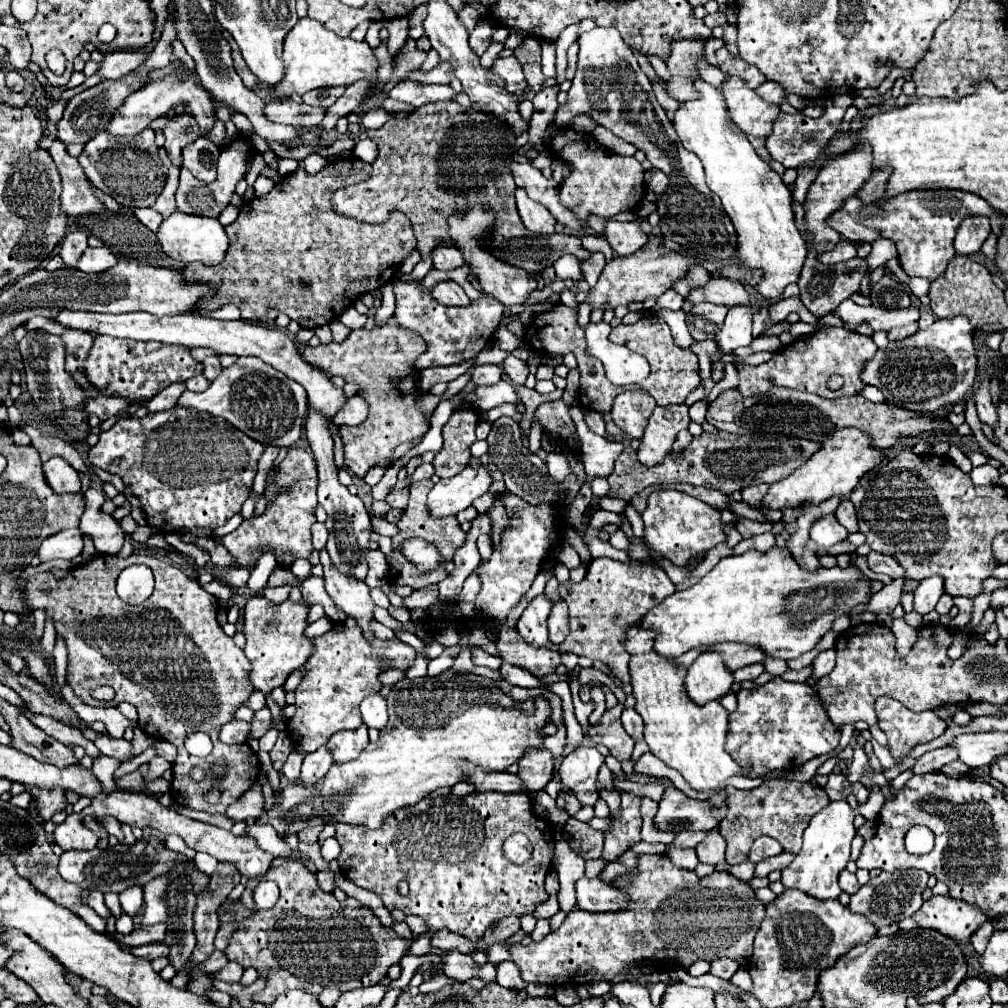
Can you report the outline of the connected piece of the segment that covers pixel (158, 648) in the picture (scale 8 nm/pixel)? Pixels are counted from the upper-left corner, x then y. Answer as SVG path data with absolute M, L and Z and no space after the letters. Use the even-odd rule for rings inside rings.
M98 552L86 564L70 568L68 574L60 580L56 580L52 572L42 572L30 577L24 582L22 594L24 594L24 604L30 610L36 610L36 608L46 610L46 618L50 618L54 622L56 632L64 638L66 648L68 648L66 682L86 704L118 706L120 702L130 702L138 710L142 732L146 732L148 736L172 742L178 748L178 758L172 764L174 778L170 782L170 788L172 788L170 796L172 796L174 804L188 806L192 810L202 810L208 814L224 814L226 808L232 802L236 802L256 782L258 772L260 772L260 760L250 750L250 746L248 744L228 746L218 740L220 724L226 724L228 720L232 720L232 712L238 706L242 706L248 700L248 696L254 692L254 688L248 684L250 664L248 664L248 658L244 656L244 652L234 644L234 638L224 634L224 630L220 628L220 624L216 620L218 600L212 594L208 594L198 584L196 578L190 578L184 570L180 570L172 564L166 564L150 554L132 554L128 558L120 558L114 554ZM130 564L146 564L152 568L152 572L156 576L156 586L154 586L152 596L146 602L142 602L140 606L128 606L116 594L116 578ZM47 584L50 584L50 588L52 588L52 592L48 596L43 592ZM98 686L114 688L114 692L116 692L114 700L100 702L100 700L92 698L90 692ZM192 732L206 732L212 738L214 750L210 756L196 758L186 752L184 738ZM222 760L226 764L226 774L222 778L214 778L212 768ZM196 766L206 770L204 782L190 780L188 774ZM214 784L222 792L218 806L210 806L202 798L210 788L214 788Z

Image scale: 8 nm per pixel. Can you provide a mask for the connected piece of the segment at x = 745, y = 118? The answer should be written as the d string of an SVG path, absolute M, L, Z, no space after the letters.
M740 78L724 80L722 94L728 102L728 110L734 124L742 132L750 136L770 136L780 106L764 102L760 96L756 96L754 90L746 88Z

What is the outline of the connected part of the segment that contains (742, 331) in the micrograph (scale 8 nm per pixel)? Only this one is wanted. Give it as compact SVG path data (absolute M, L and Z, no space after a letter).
M762 300L756 304L740 304L728 310L720 334L714 338L724 354L734 352L738 346L748 346L752 342L752 316L760 310L770 310L774 302Z

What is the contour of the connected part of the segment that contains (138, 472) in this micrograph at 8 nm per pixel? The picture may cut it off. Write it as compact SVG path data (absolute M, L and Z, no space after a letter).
M170 408L144 418L120 418L110 430L100 432L98 444L88 452L88 460L102 470L118 474L126 484L130 484L132 492L142 502L148 524L156 526L160 534L166 534L192 526L214 530L224 526L236 512L240 512L250 494L256 462L262 450L264 446L260 446L260 442L232 428L226 420L196 412L192 408Z

